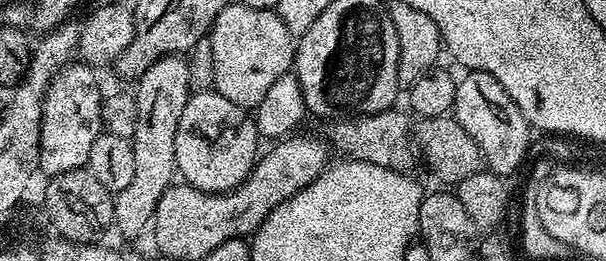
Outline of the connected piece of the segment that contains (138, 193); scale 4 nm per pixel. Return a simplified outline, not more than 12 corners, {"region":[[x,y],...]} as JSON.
{"region":[[182,54],[134,84],[133,181],[114,192],[114,230],[152,226],[176,182],[181,113],[193,92]]}

